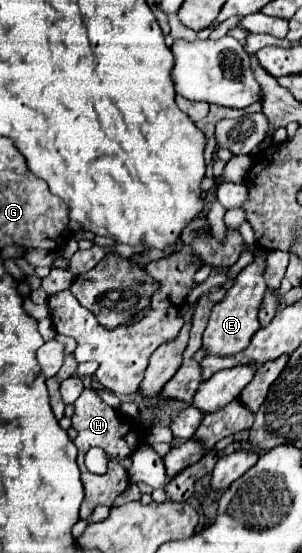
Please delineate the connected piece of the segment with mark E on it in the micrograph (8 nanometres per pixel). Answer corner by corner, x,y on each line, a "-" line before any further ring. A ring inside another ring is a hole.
256,257
248,267
244,267
238,273
238,277
234,279
234,285
226,293
226,297
214,305
208,327
202,335
202,349
206,351
206,355
224,355
226,357
226,355
236,355
248,347
252,335
260,329
258,307
260,307
260,301
266,291
262,273
264,273
264,259

